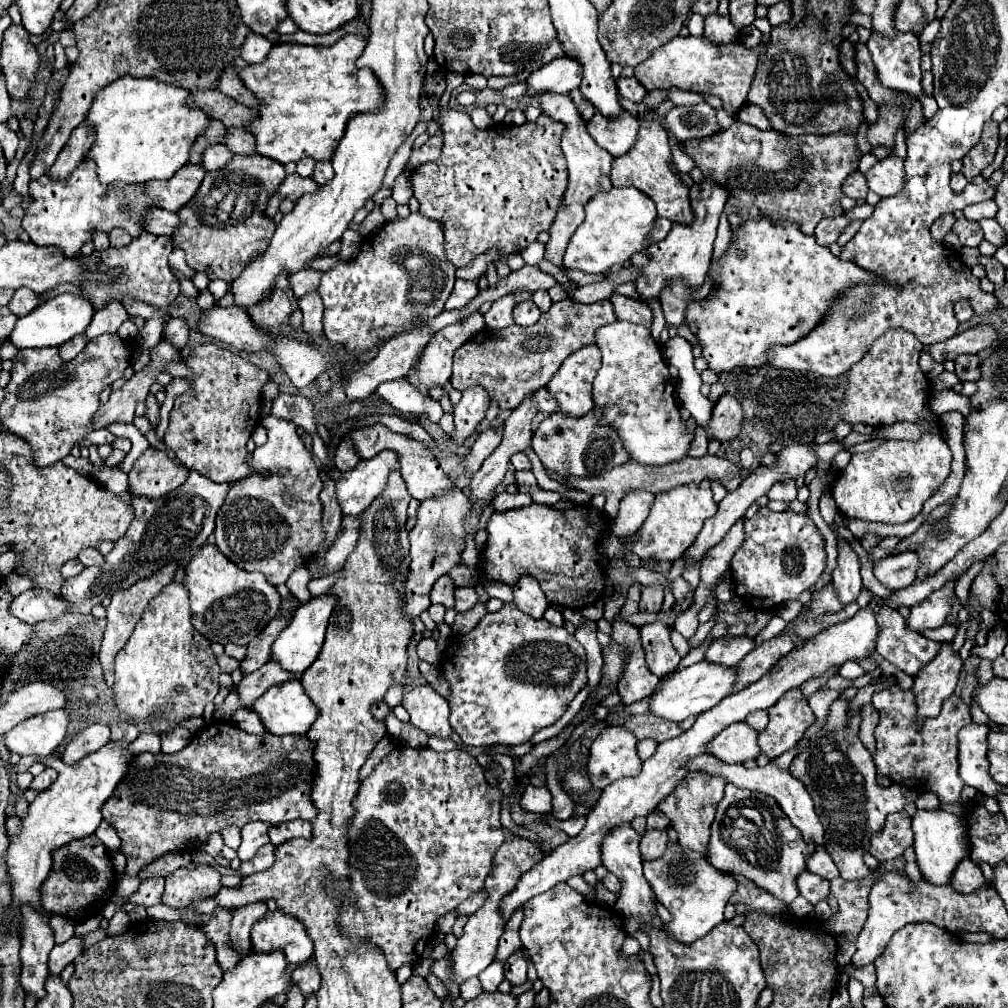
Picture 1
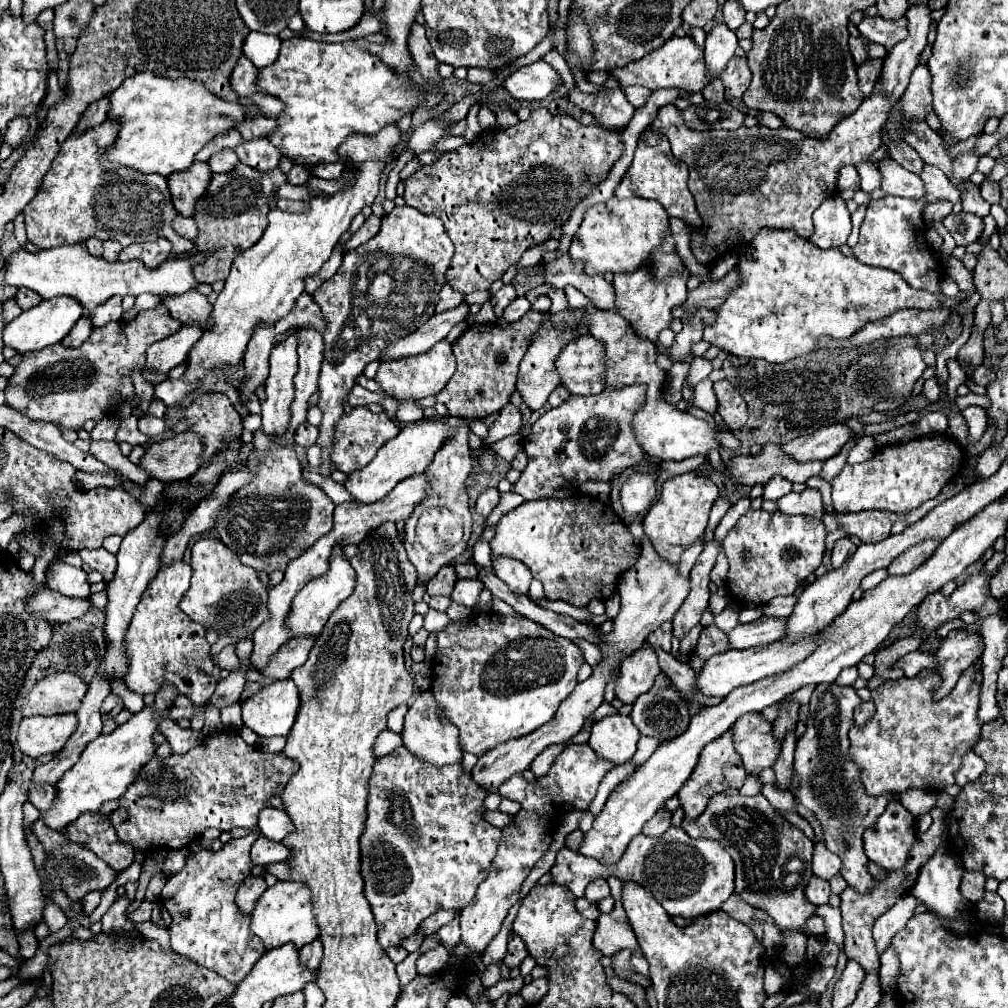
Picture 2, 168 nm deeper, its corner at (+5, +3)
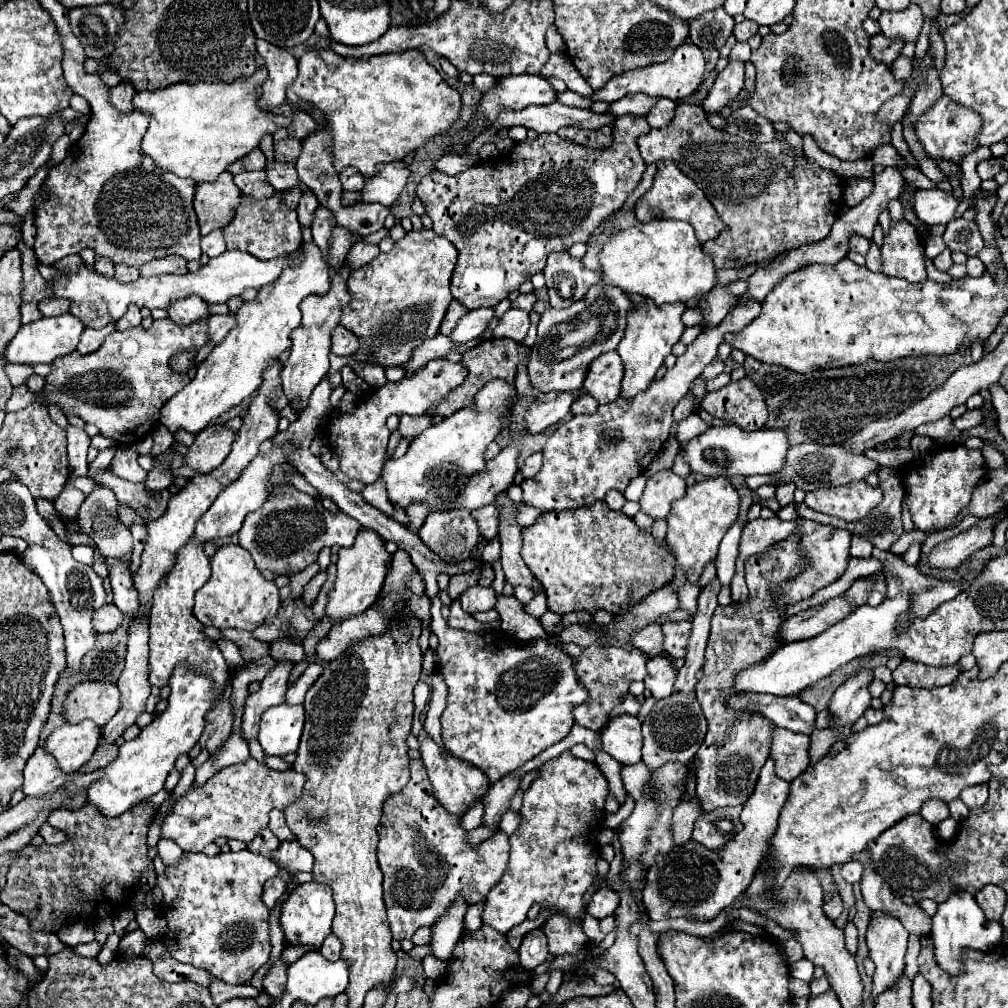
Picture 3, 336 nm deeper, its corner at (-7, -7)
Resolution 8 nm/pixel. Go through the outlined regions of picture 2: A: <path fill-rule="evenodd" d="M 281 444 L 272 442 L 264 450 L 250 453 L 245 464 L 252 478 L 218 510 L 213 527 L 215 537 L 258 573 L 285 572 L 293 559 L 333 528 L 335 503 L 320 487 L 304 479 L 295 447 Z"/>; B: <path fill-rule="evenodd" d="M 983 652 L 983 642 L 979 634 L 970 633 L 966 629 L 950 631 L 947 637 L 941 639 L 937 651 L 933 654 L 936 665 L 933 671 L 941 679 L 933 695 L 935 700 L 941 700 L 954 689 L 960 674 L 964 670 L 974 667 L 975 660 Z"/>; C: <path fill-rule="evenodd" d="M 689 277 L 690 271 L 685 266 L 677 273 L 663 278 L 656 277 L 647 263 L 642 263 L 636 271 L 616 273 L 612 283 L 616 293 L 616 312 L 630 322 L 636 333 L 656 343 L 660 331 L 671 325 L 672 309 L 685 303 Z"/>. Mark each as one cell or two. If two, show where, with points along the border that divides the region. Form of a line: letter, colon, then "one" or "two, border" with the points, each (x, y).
A: one
B: one
C: one

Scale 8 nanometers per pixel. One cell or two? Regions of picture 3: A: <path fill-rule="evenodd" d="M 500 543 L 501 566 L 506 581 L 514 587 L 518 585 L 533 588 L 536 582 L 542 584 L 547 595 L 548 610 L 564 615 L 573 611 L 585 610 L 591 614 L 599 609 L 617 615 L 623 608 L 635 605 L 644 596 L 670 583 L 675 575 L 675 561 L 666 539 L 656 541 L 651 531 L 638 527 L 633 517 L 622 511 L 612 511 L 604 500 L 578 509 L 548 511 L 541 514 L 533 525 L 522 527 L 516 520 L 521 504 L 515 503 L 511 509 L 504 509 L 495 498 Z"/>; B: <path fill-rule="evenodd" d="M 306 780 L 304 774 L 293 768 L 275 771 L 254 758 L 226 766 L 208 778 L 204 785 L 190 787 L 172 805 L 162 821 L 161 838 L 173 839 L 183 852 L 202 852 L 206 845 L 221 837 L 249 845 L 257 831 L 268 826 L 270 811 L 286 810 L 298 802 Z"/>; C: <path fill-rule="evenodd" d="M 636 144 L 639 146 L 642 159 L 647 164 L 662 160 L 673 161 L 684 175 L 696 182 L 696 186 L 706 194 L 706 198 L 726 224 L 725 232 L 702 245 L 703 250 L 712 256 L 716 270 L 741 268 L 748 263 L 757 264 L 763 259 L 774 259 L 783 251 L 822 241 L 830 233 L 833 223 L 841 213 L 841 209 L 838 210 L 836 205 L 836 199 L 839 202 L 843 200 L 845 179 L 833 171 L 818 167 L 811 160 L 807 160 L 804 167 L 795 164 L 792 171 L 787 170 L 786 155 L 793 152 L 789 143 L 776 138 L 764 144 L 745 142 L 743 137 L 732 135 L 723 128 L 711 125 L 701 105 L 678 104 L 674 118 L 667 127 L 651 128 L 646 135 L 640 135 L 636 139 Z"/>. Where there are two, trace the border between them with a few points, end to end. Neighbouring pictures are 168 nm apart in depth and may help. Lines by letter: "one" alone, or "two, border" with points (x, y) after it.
A: two, border (524, 528), (521, 533), (520, 553), (527, 568), (537, 581)
B: one
C: one

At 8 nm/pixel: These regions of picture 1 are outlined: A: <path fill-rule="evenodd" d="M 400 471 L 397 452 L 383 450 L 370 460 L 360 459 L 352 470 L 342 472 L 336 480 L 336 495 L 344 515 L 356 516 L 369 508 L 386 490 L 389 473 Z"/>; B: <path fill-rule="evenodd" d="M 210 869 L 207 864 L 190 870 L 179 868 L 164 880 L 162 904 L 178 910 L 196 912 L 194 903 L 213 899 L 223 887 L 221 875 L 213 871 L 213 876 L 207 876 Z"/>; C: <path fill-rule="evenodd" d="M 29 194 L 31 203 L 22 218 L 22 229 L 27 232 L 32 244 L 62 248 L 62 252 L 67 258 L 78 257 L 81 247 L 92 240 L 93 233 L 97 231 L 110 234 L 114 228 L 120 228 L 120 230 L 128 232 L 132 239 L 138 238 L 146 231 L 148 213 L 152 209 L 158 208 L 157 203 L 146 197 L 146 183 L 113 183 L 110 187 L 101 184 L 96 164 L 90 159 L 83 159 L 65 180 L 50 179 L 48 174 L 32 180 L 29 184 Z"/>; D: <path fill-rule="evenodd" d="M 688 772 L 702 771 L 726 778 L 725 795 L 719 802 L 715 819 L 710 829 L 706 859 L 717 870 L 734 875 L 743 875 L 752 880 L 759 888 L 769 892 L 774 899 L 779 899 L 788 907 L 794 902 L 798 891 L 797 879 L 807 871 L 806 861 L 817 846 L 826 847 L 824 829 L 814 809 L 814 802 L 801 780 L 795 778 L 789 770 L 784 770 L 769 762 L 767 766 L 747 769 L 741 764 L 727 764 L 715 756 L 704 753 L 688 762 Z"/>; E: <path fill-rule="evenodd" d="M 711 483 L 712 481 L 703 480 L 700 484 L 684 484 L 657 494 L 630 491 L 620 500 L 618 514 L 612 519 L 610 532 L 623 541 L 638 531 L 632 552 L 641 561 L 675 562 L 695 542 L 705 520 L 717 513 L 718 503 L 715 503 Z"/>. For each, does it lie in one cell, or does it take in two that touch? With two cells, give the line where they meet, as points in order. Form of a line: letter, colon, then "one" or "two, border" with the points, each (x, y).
A: one
B: one
C: one
D: two, border (728, 783), (762, 791), (766, 795), (770, 795), (800, 834), (816, 846)
E: two, border (656, 494), (653, 497), (648, 514), (640, 525), (639, 531)

